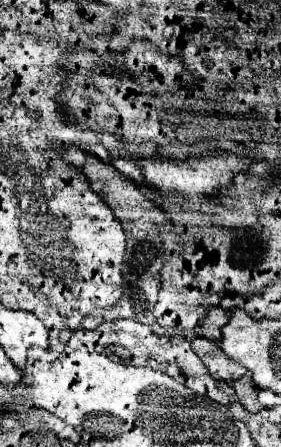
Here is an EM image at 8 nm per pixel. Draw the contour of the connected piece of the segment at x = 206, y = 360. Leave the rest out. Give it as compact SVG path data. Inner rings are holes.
M206 337L192 339L192 351L202 359L202 363L206 365L206 369L214 379L228 381L228 379L238 379L246 373L244 365L232 361L228 355L222 353L222 349L214 341Z

